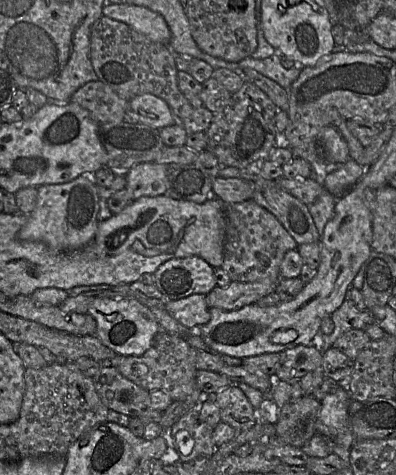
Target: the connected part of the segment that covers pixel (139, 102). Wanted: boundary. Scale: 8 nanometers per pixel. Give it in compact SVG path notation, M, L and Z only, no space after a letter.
M145 93L128 101L130 110L137 113L149 126L160 130L163 127L179 123L173 116L168 104L161 98Z

